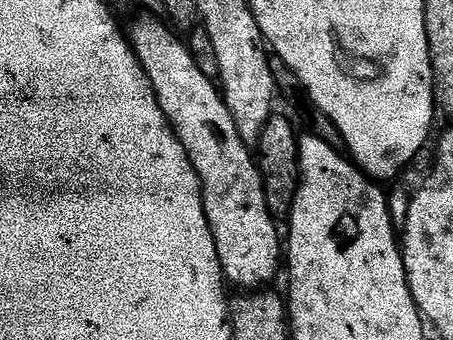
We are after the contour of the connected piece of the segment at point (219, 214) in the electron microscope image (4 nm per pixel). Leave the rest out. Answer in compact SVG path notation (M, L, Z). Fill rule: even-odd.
M147 16L151 18L139 18L131 26L131 34L129 30L129 41L131 47L135 50L135 54L139 58L139 66L141 69L147 73L149 80L153 84L153 93L155 94L155 100L157 103L157 109L160 114L164 114L167 117L167 123L170 124L172 130L175 132L175 137L179 139L179 143L185 148L185 152L189 156L189 160L193 164L195 169L194 177L201 180L203 185L203 203L205 204L205 216L209 220L211 225L211 231L213 232L213 240L217 244L217 256L221 260L221 268L223 269L224 279L232 287L240 286L238 289L243 292L259 292L264 288L270 287L272 285L271 281L279 274L279 266L281 270L281 263L285 258L285 250L281 245L281 230L277 227L276 219L272 218L269 208L267 207L267 193L263 187L263 177L259 174L259 163L257 161L256 155L253 153L252 147L241 140L241 136L237 132L237 124L233 124L233 116L229 116L229 108L223 102L223 95L221 93L220 87L216 85L211 78L206 74L205 71L199 67L199 62L197 59L191 55L191 50L182 42L180 35L176 33L174 29L166 21L158 22L158 17Z

